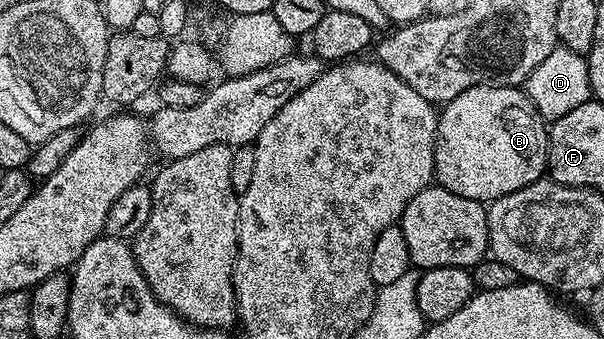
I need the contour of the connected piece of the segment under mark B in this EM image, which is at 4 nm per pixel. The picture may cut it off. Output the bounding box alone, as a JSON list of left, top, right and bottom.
[435,84,548,203]

